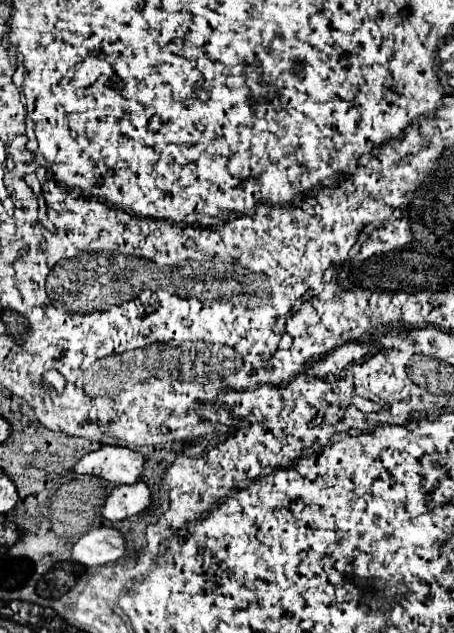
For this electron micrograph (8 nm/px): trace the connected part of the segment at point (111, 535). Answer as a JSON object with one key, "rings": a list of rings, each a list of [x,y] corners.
{"rings":[[[100,527],[100,529],[88,531],[76,541],[76,545],[72,547],[70,559],[80,565],[92,567],[92,565],[114,563],[124,555],[124,551],[126,551],[126,545],[124,545],[122,533],[116,529]]]}

